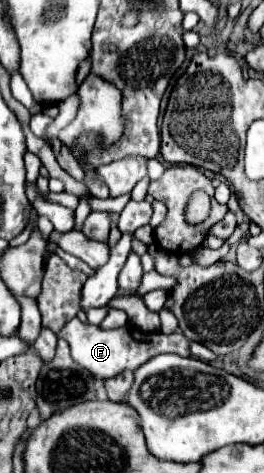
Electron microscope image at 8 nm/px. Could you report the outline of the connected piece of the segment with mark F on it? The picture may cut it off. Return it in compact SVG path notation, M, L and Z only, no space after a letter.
M79 318L67 322L67 326L59 332L61 338L69 342L71 358L83 366L95 380L109 380L121 374L123 370L137 370L143 362L151 360L157 354L173 352L179 356L189 356L189 340L181 332L163 334L163 332L143 332L133 326L123 326L115 330L101 330L93 324L83 324Z

